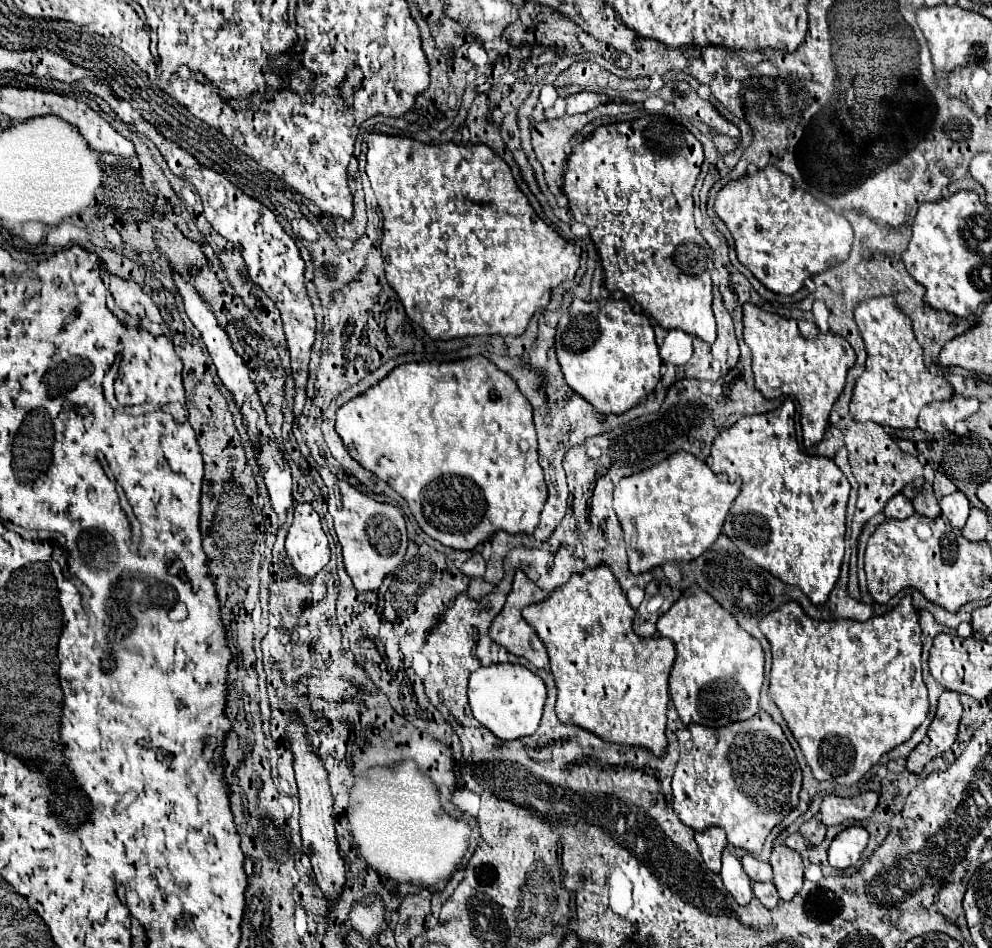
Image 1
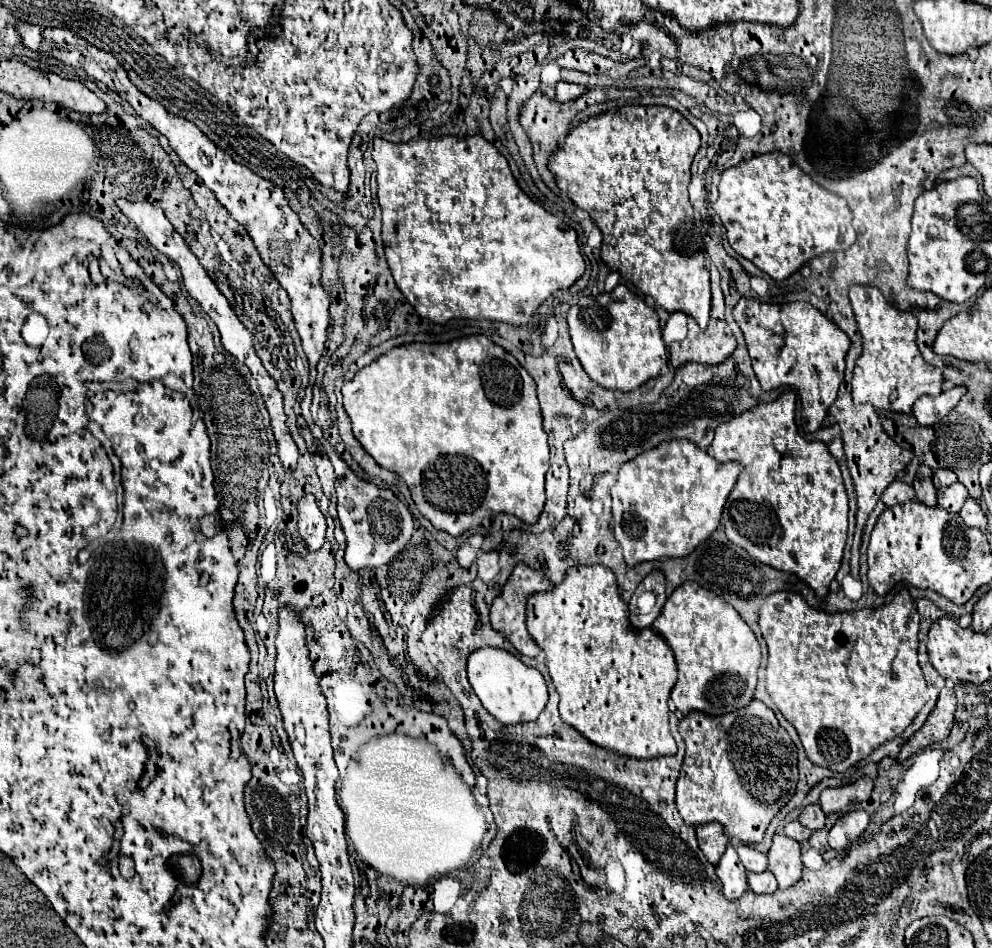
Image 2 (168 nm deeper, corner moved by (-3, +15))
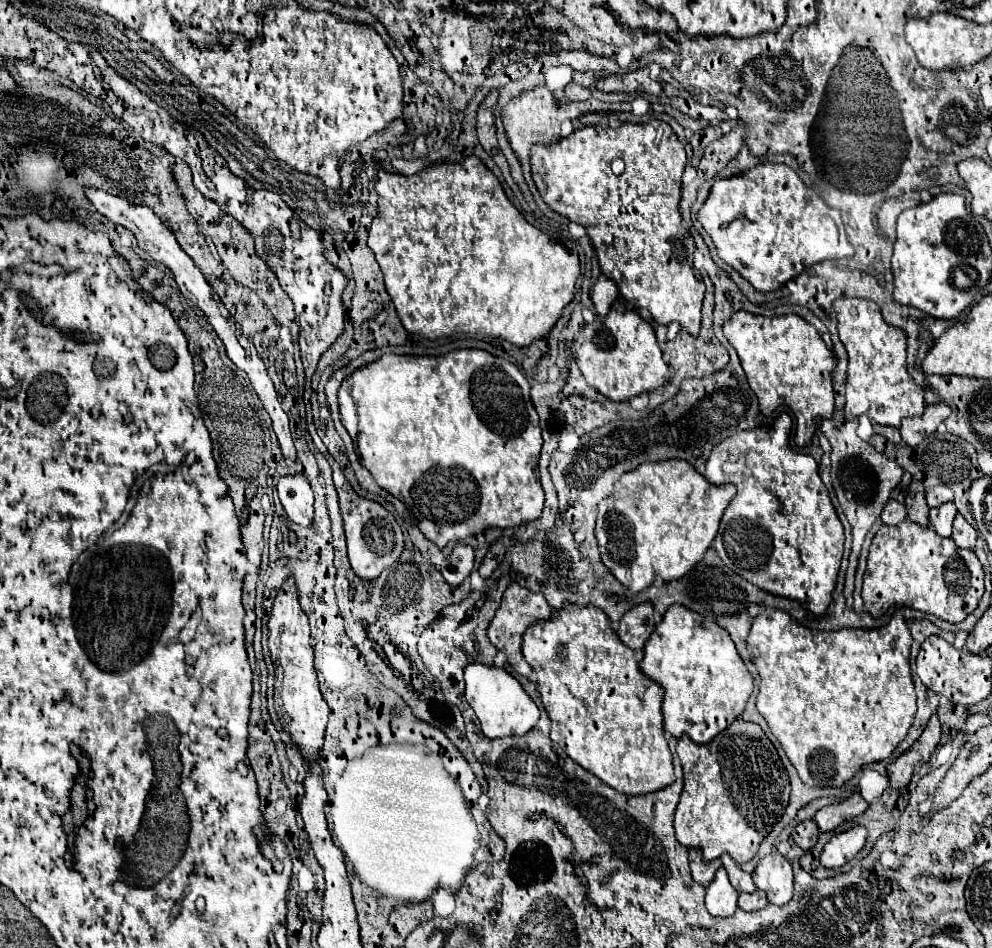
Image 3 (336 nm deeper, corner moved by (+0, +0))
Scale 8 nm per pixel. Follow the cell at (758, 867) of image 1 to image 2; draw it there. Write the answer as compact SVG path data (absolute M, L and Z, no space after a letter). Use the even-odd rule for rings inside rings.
M737 844L737 854L747 872L765 872L767 870L765 854L761 854L759 850L753 850L745 844Z

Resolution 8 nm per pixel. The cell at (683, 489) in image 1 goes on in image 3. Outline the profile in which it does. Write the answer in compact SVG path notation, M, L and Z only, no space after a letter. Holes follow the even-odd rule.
M680 459L638 465L634 471L628 471L616 481L612 495L598 507L596 539L604 565L610 567L614 577L632 593L646 589L656 575L664 581L680 579L702 559L704 551L712 545L724 509L734 495L734 485L712 485L704 475L690 467L690 463Z

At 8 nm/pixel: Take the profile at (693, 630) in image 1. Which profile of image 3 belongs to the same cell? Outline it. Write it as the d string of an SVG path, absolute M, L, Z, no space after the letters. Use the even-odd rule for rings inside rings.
M670 605L664 613L662 623L646 641L640 667L664 687L664 731L674 737L688 735L696 743L708 743L730 727L742 715L754 689L754 677L738 655L730 633L680 605Z

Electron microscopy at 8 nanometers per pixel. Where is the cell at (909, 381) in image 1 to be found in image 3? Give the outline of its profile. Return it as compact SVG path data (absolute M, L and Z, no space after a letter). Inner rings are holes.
M842 297L834 301L838 315L840 341L848 351L846 413L868 415L878 425L900 427L904 417L916 417L924 411L924 389L914 383L906 371L906 333L890 327L874 301Z

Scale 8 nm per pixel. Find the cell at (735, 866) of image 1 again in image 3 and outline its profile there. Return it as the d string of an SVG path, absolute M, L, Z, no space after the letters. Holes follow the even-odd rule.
M720 867L714 881L706 887L706 909L714 917L730 917L738 909L738 891L730 885L730 879Z

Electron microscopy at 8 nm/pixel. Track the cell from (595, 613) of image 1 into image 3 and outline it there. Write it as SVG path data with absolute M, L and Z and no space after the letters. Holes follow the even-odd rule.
M566 603L552 619L542 619L526 629L522 653L538 677L538 691L552 721L550 739L560 743L570 759L624 795L644 795L674 783L672 753L662 723L664 689L642 673L640 661L644 653L628 649L618 639L618 633L612 629L602 609Z

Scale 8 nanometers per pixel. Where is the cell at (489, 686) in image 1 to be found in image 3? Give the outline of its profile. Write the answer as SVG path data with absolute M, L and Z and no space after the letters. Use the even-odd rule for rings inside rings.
M468 663L464 669L466 681L466 701L474 709L482 733L490 739L494 737L510 737L510 735L526 735L540 719L540 709L532 701L532 697L524 691L524 687L506 671L496 669L484 663Z

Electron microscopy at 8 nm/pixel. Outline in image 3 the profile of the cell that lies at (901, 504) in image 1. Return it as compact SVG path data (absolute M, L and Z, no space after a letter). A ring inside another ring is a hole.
M890 499L890 501L886 503L886 507L882 509L880 519L882 519L882 523L886 523L886 525L898 525L900 521L906 519L906 507L904 507L902 503Z

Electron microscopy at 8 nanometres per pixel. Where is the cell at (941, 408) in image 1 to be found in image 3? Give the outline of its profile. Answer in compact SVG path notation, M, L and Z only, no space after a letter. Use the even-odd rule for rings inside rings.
M938 403L938 405L928 405L926 411L920 417L908 417L902 419L902 427L900 427L900 435L904 439L906 445L916 447L920 445L928 435L932 435L938 425L952 413L952 409L946 403Z

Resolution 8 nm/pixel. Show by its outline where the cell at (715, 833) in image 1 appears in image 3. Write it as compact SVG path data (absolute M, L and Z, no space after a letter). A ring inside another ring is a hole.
M690 849L690 871L692 871L692 877L696 883L700 885L708 885L714 875L716 875L716 869L722 865L720 859L714 859L714 861L704 861L702 859L702 851L698 849Z

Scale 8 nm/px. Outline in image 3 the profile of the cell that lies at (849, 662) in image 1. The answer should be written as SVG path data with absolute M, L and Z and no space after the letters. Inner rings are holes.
M766 607L752 623L748 651L760 673L756 707L806 785L840 787L864 765L890 757L906 737L916 715L916 693L910 675L912 635L900 611L880 629L810 631L786 611Z

